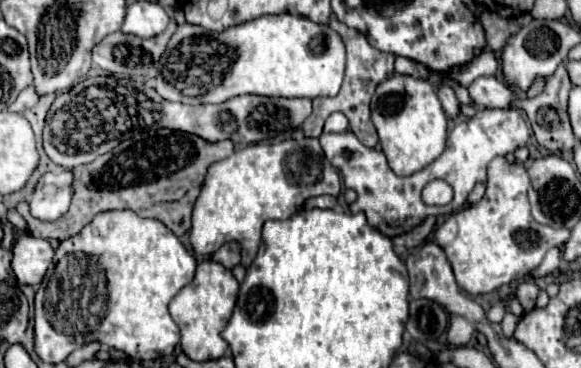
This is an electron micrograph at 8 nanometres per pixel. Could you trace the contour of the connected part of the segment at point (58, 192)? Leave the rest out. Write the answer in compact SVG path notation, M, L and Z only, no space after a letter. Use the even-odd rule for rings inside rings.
M67 170L59 174L47 172L45 176L41 176L31 198L31 214L39 220L57 220L69 210L71 196L73 196L71 172Z

